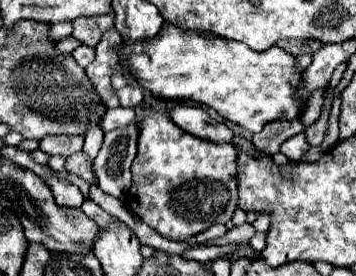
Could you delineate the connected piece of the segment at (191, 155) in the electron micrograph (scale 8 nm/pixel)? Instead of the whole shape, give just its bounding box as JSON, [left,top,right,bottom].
[126,112,238,242]

